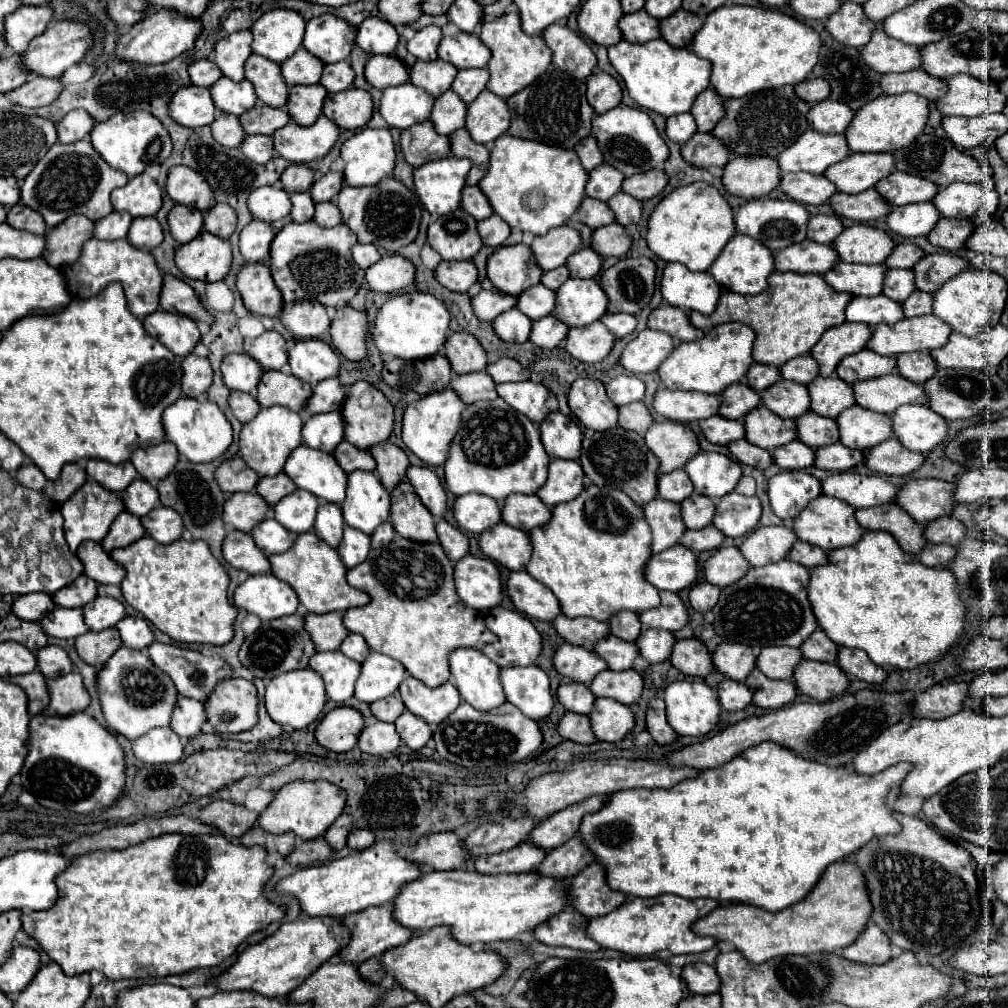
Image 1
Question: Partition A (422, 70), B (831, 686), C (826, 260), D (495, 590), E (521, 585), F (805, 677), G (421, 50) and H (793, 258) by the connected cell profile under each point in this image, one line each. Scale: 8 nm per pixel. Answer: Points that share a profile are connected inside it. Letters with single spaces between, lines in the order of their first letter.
A
B F
C H
D
E
G

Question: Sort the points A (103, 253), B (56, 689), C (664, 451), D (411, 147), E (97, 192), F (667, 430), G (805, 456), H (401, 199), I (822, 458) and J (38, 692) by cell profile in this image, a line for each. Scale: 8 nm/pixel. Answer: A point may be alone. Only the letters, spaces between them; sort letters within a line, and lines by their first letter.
A
B
C F
D
E
G
H
I
J

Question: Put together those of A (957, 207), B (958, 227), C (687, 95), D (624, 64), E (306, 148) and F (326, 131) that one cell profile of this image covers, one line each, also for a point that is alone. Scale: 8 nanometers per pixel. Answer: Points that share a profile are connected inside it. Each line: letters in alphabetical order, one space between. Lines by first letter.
A
B
C D
E F

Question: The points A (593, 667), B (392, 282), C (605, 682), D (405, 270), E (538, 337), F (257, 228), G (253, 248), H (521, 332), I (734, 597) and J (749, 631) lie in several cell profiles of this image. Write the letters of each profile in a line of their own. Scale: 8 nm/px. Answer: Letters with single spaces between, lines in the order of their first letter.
A
B D
C
E
F G
H
I J

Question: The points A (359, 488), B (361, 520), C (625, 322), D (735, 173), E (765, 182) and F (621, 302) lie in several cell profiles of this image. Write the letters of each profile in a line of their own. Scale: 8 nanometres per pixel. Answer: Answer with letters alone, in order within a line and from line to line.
A B
C
D E
F

